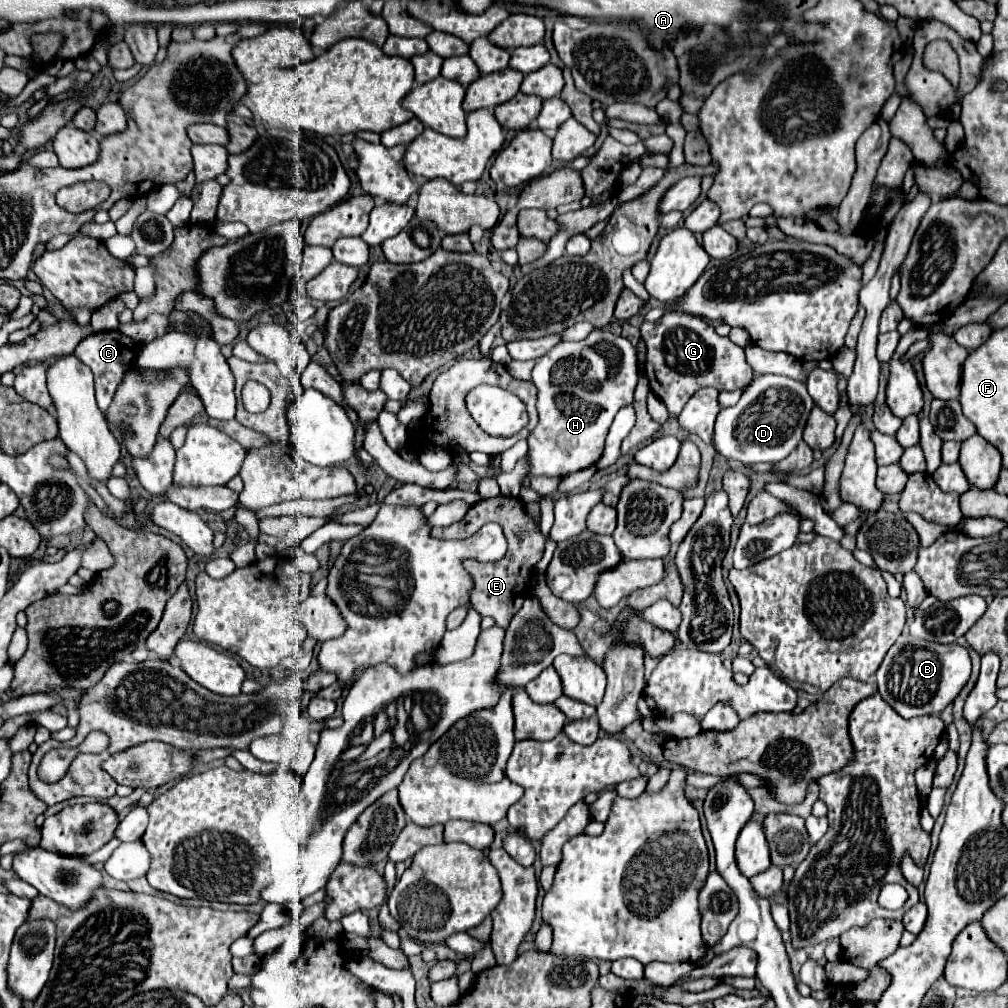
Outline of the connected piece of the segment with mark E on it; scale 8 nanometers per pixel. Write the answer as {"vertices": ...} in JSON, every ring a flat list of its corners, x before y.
{"vertices":[[504,496,482,500,480,504,474,504,460,522,456,522,456,524,452,524,448,528,432,528,432,536,434,538,464,538,464,536,472,536,486,522,496,522,496,524,502,526,502,530,506,534,506,540,508,540,508,552,506,552,506,556,502,560,498,560,494,564,482,564,482,562,476,562,476,560,466,560,464,568,474,578,472,606,476,608,476,612,480,616,492,616,496,620,496,624,506,630,510,620,514,618,514,612,518,612,518,608,520,608,516,598,524,600,526,594,530,594,534,568,542,560,544,542,546,540,540,534,538,526,526,516,522,500,520,498,504,498]]}

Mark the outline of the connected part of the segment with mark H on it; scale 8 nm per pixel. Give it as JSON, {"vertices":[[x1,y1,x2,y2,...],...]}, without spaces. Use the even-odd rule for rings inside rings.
{"vertices":[[592,330,584,340,562,342,538,358,532,382,538,388,540,422,528,436,530,470,522,488,530,488,534,476,568,476,600,460,616,412,632,404,638,382,636,348,624,336]]}

